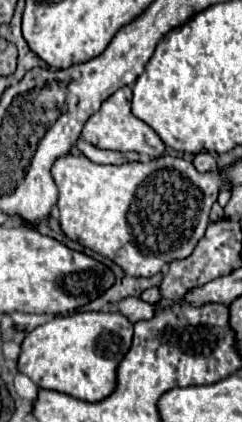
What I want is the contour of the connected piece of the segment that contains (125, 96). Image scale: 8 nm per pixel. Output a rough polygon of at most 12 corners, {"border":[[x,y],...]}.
{"border":[[131,88],[109,96],[81,136],[103,150],[159,158],[165,144],[131,112]]}

